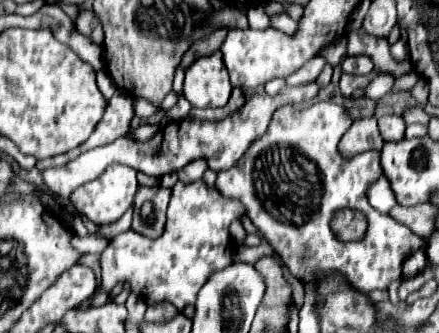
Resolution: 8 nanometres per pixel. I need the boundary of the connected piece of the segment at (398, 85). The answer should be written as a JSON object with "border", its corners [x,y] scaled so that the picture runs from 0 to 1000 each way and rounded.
{"border":[[[936,216],[936,222],[927,222],[927,228],[913,228],[909,240],[900,240],[900,258],[895,258],[895,270],[891,270],[891,276],[913,276],[913,270],[936,270],[945,246],[954,246],[954,228],[950,228],[945,216]]]}

